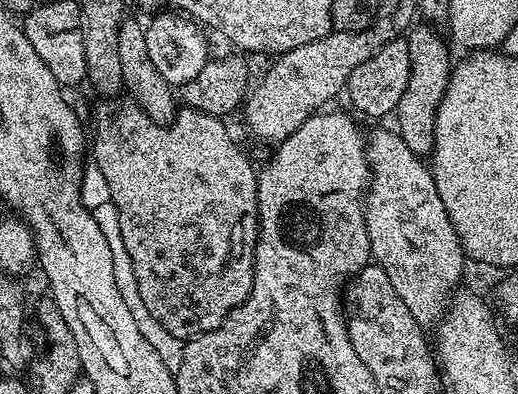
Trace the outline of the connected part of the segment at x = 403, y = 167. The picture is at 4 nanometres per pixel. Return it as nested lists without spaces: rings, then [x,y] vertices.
[[[395,131],[378,133],[367,145],[366,155],[370,161],[372,197],[369,200],[367,197],[363,206],[371,259],[388,271],[388,280],[394,290],[398,290],[398,298],[406,302],[406,310],[414,314],[421,328],[431,329],[441,319],[450,300],[448,294],[464,272],[464,247],[460,245],[460,239],[446,214],[446,208],[442,206],[442,198],[436,189],[431,167],[425,161],[424,164],[420,161],[423,159],[412,152],[410,146],[406,146],[400,135]]]

